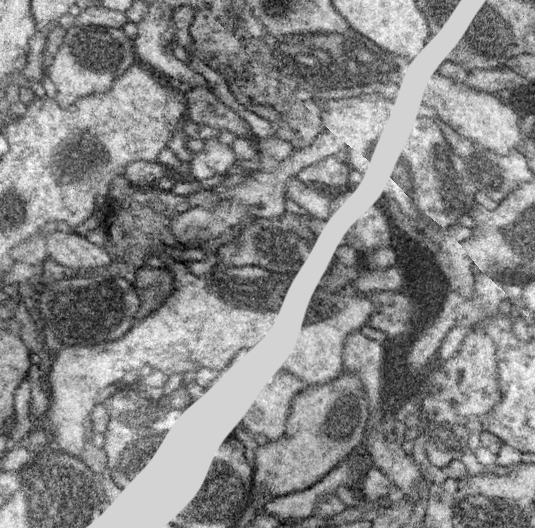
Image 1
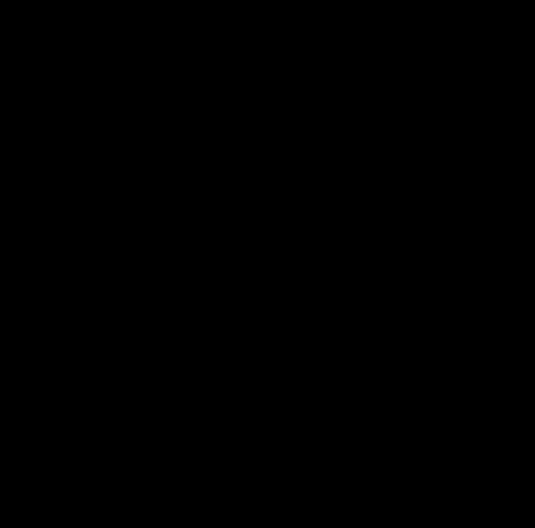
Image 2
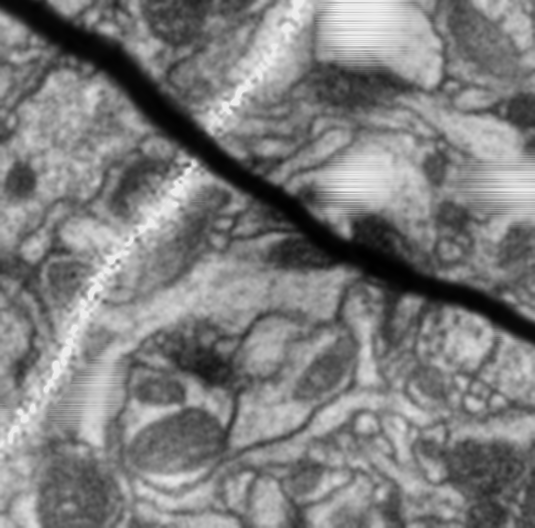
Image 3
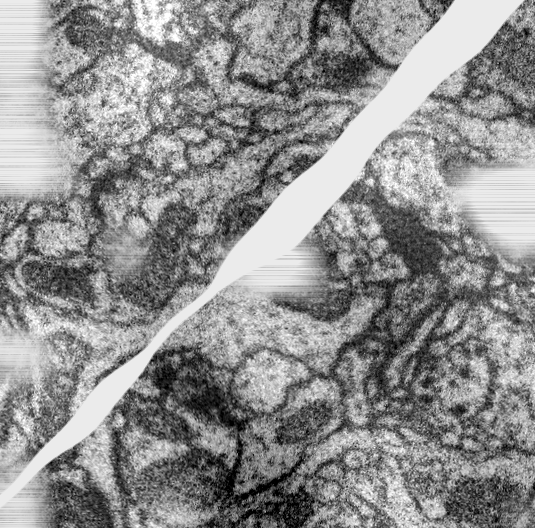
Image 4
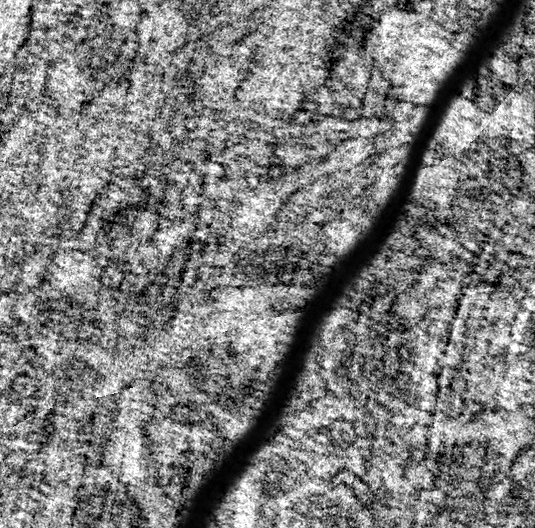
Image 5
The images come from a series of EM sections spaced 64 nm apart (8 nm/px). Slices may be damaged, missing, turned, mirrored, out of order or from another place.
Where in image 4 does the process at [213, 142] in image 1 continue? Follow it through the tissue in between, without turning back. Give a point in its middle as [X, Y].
[214, 148]

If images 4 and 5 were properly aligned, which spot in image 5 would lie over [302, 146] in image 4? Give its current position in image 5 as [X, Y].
[327, 183]

